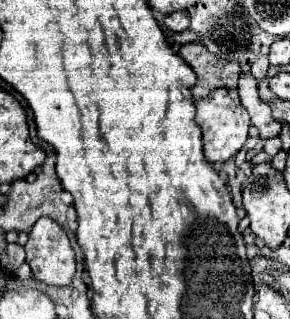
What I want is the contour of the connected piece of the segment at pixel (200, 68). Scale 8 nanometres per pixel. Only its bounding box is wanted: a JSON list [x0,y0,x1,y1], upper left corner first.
[178,42,240,100]

